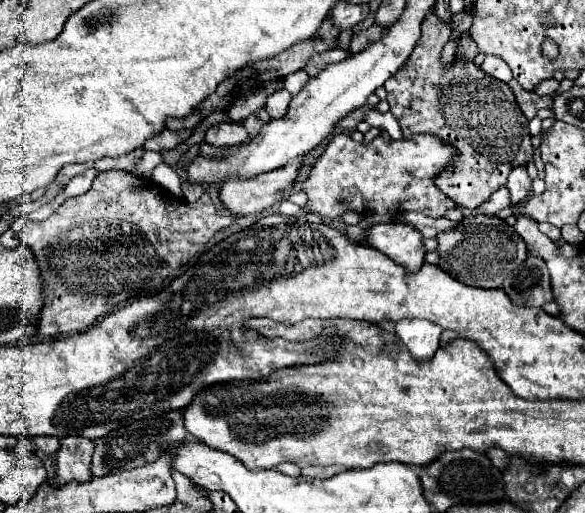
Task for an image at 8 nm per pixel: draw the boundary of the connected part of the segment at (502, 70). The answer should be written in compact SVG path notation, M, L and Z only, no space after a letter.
M486 56L486 60L482 62L482 70L502 82L510 82L512 80L512 74L510 74L510 68L506 66L506 62L502 62L502 58L498 56Z

